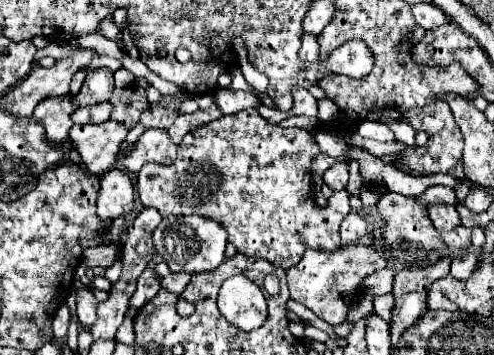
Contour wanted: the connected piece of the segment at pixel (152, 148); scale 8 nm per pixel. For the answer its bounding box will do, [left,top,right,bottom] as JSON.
[118,129,176,173]

